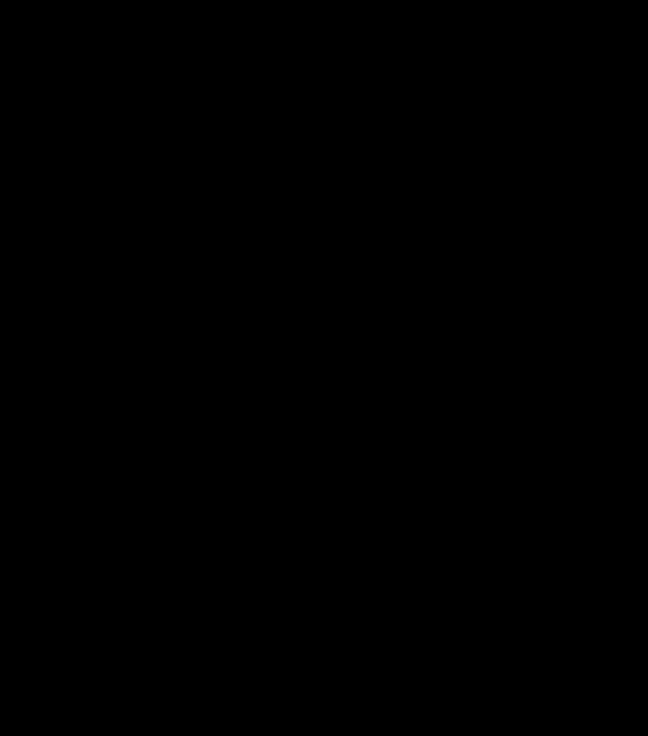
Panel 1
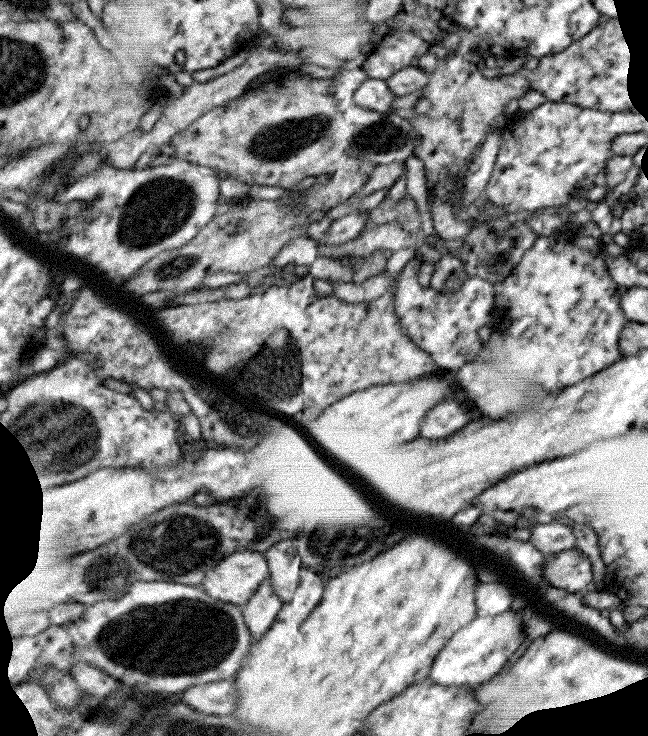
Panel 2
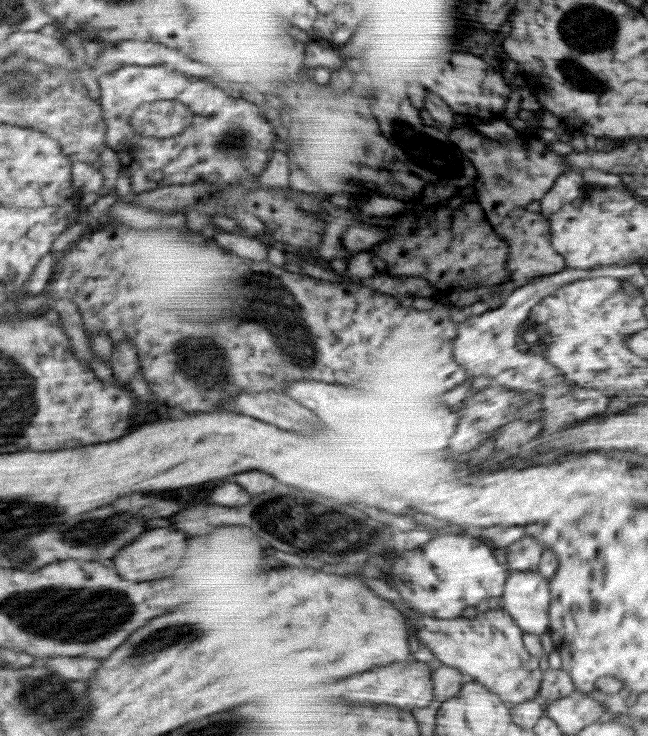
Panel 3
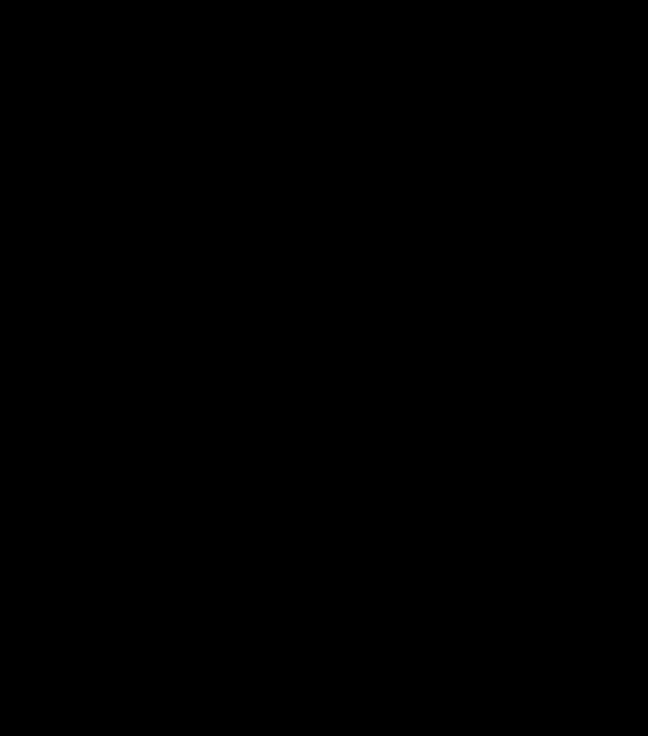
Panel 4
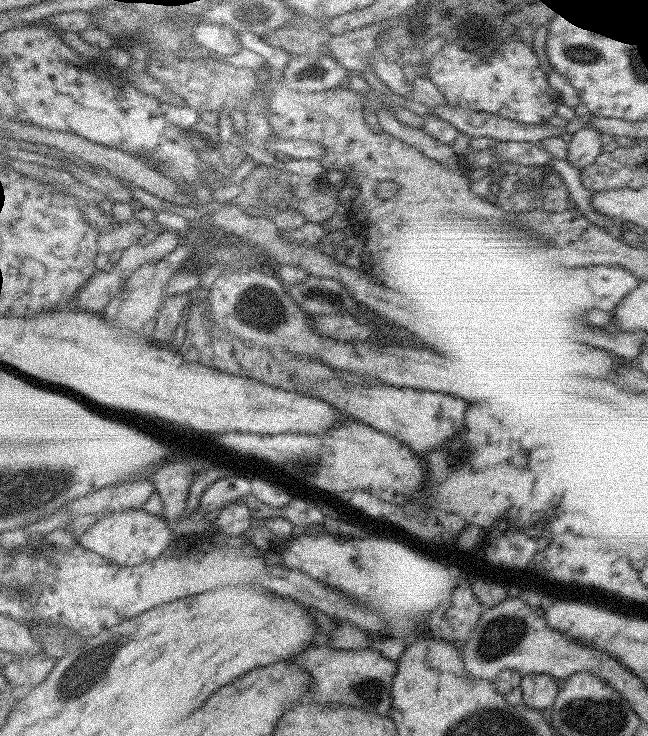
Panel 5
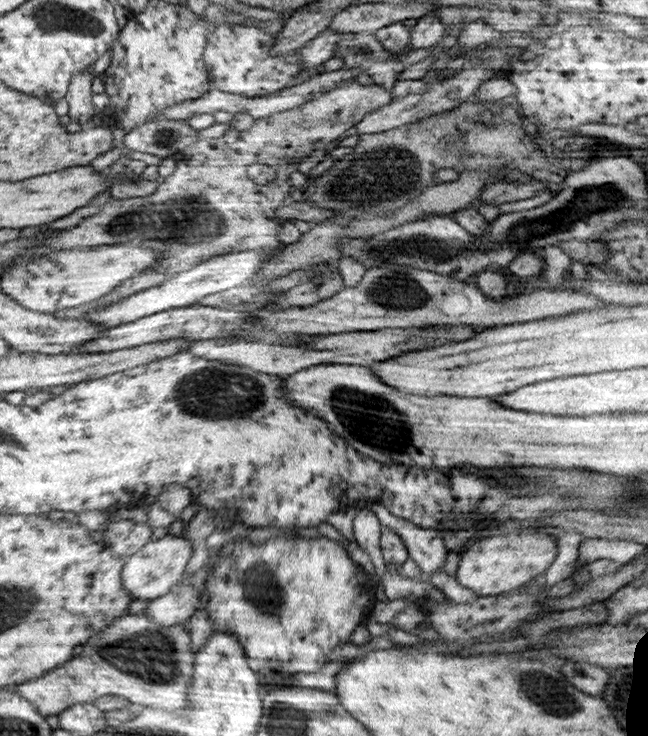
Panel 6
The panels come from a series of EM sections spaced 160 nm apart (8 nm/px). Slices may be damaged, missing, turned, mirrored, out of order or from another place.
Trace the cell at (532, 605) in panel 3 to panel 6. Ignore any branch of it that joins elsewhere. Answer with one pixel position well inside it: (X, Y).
(153, 569)

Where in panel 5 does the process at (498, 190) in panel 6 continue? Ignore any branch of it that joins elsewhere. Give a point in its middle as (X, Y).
(117, 191)

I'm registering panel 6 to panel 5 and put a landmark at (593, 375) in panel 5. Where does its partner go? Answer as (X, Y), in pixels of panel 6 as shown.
(45, 367)

